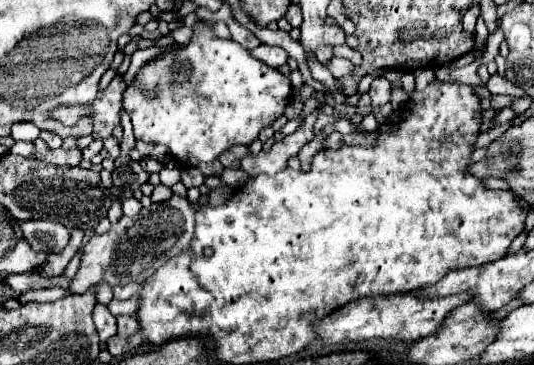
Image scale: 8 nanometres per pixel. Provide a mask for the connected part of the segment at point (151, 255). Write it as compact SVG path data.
M171 196L167 202L161 204L151 204L151 208L143 208L137 216L127 218L123 216L117 224L111 226L111 230L107 234L101 236L93 236L85 248L83 248L83 256L81 256L81 266L77 270L77 274L73 276L71 284L69 284L69 292L71 294L85 294L91 286L99 284L99 282L109 282L111 286L125 286L129 282L143 282L149 276L155 274L155 270L159 266L163 266L169 258L181 254L189 242L193 240L193 230L195 230L195 210L191 208L187 198L181 196Z

